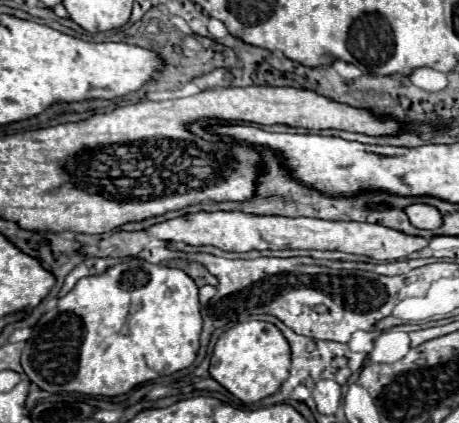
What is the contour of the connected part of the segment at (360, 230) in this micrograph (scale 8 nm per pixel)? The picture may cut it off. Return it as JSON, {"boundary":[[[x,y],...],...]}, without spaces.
{"boundary":[[[197,212],[179,216],[151,226],[145,232],[113,232],[99,244],[85,246],[81,254],[87,256],[111,256],[127,258],[137,256],[149,240],[185,242],[191,246],[217,246],[225,252],[249,252],[249,250],[281,250],[281,248],[313,248],[313,250],[339,250],[349,254],[363,254],[375,260],[399,260],[429,244],[431,238],[409,236],[401,230],[393,230],[381,224],[369,222],[327,222],[313,218],[285,218],[285,216],[249,216],[243,212]]]}

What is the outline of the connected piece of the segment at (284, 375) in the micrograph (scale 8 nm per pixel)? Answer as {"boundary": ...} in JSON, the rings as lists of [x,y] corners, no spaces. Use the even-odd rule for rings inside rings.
{"boundary":[[[255,320],[235,324],[221,334],[213,348],[209,374],[243,404],[253,404],[279,390],[279,386],[289,378],[289,366],[291,350],[285,336],[279,332],[277,326]]]}

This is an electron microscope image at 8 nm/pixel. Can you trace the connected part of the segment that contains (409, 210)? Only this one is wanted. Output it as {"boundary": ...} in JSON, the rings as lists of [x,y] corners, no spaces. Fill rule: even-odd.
{"boundary":[[[411,204],[405,208],[405,214],[417,228],[439,228],[443,222],[441,212],[431,204]]]}

